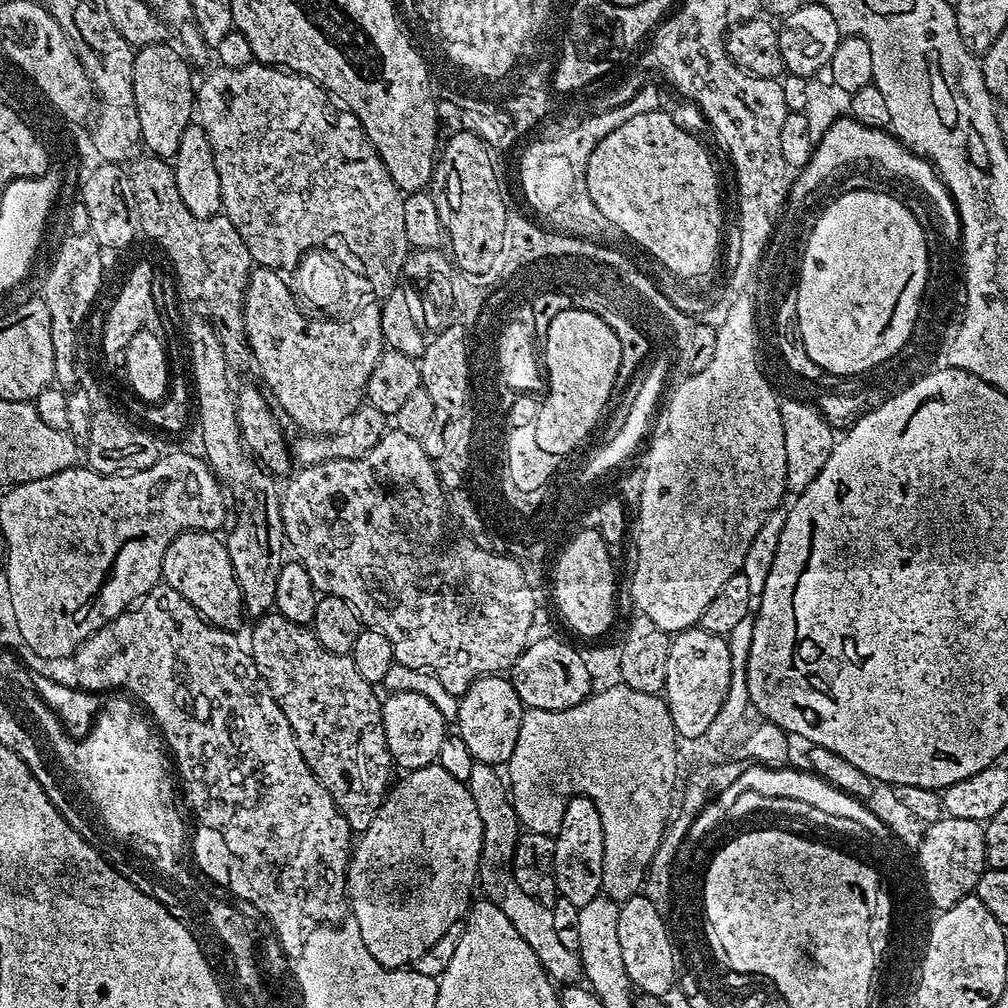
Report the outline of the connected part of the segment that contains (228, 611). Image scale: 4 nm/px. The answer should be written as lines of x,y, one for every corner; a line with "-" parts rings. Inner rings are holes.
184,532
170,546
164,555
164,561
160,563
163,583
169,584
198,614
204,617
214,628
225,628
228,632
236,632
239,624
246,620
244,611
244,599
240,593
240,587
234,574
234,566
228,557
228,545
219,535
211,532

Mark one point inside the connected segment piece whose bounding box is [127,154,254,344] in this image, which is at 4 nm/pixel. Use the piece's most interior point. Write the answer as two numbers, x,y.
212,265

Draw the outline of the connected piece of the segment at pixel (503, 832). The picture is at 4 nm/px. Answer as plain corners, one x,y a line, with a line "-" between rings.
473,763
470,770
470,778
466,782
470,794
474,798
474,806
478,806
478,818
482,818
482,854
480,855
480,871
478,873
478,884
482,889
483,895
494,906
498,906
498,910
502,910
502,914
506,914
506,918
510,918
510,922
514,926
514,930
518,930
518,934
522,934
522,939
530,942
530,950
534,950
534,954
538,954
538,962
546,970
548,977
557,985
567,986
570,984
580,984
584,980
584,967
580,965
580,953
566,950
566,946
562,946
558,933
554,931
554,914
551,908
542,906
542,902
534,902
534,898
522,894
522,889
518,886
518,882
514,880
512,873
512,859
514,858
516,843
522,831
520,827
520,819
512,805
512,794
506,783
505,777
500,776
495,767
490,764

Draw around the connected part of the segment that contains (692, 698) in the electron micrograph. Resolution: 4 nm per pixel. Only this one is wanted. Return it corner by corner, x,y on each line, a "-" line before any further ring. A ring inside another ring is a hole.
699,626
672,636
670,662
666,662
663,695
668,713
676,727
677,737
696,740
707,737
711,723
722,710
734,674
730,662
730,646
723,636
715,636

